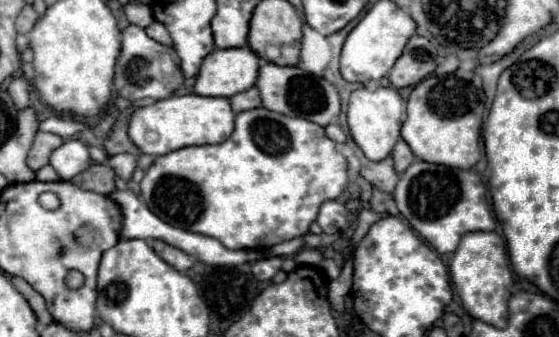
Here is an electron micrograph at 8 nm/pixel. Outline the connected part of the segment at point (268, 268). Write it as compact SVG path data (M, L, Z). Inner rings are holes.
M265 258L265 260L257 260L251 264L251 270L253 270L253 276L261 282L265 280L271 280L279 270L281 270L281 264L283 264L283 258Z

